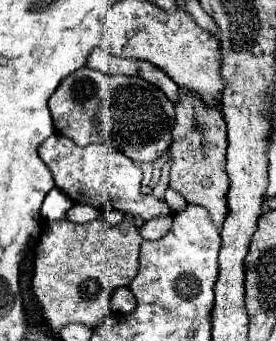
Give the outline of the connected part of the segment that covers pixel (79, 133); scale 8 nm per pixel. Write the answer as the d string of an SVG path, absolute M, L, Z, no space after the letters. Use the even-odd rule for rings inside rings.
M82 67L68 75L52 93L50 111L58 135L74 139L80 147L108 143L132 161L156 161L170 147L174 103L142 77L114 77Z

